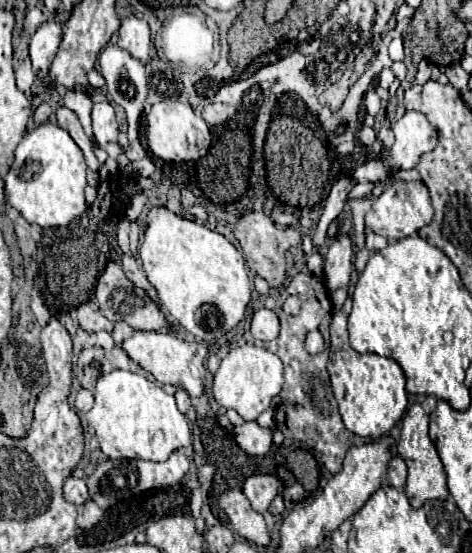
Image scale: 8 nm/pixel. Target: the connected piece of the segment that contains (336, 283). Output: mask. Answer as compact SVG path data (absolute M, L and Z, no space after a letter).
M341 234L331 246L325 256L325 286L329 290L337 290L349 284L353 274L353 244L349 236Z

